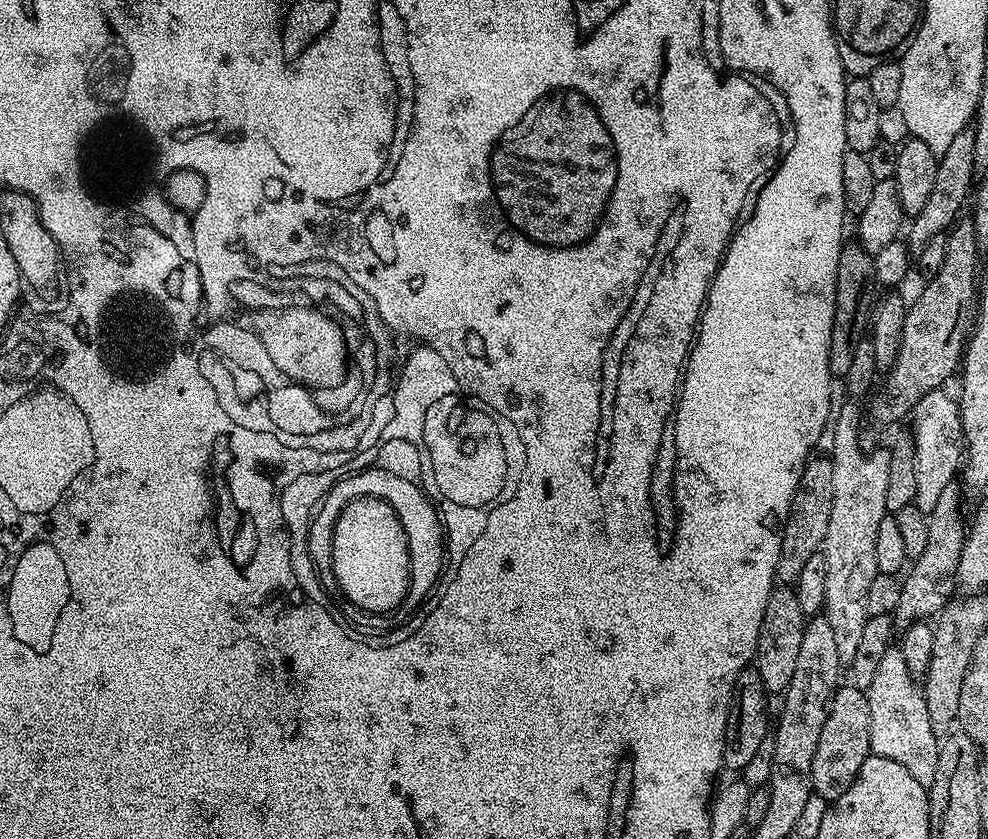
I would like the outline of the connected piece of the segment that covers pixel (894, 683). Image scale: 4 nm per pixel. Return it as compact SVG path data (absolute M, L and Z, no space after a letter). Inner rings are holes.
M889 650L878 662L878 674L870 682L867 693L870 706L871 755L890 758L910 773L910 778L927 789L938 771L940 740L933 730L930 714L926 710L923 687L918 686L906 658L898 650Z

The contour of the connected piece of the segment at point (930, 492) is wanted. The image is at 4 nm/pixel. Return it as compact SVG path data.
M944 388L930 390L930 394L922 394L922 398L918 398L918 402L913 406L910 413L911 420L910 439L914 446L914 483L918 485L914 502L918 506L918 510L930 513L934 510L938 497L942 495L942 490L946 490L946 486L950 486L957 479L962 468L962 457L966 452L964 427L960 421L960 406L957 397L951 396L948 390Z

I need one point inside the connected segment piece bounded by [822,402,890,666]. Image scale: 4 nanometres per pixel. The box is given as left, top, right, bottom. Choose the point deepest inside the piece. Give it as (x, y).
(859, 479)

